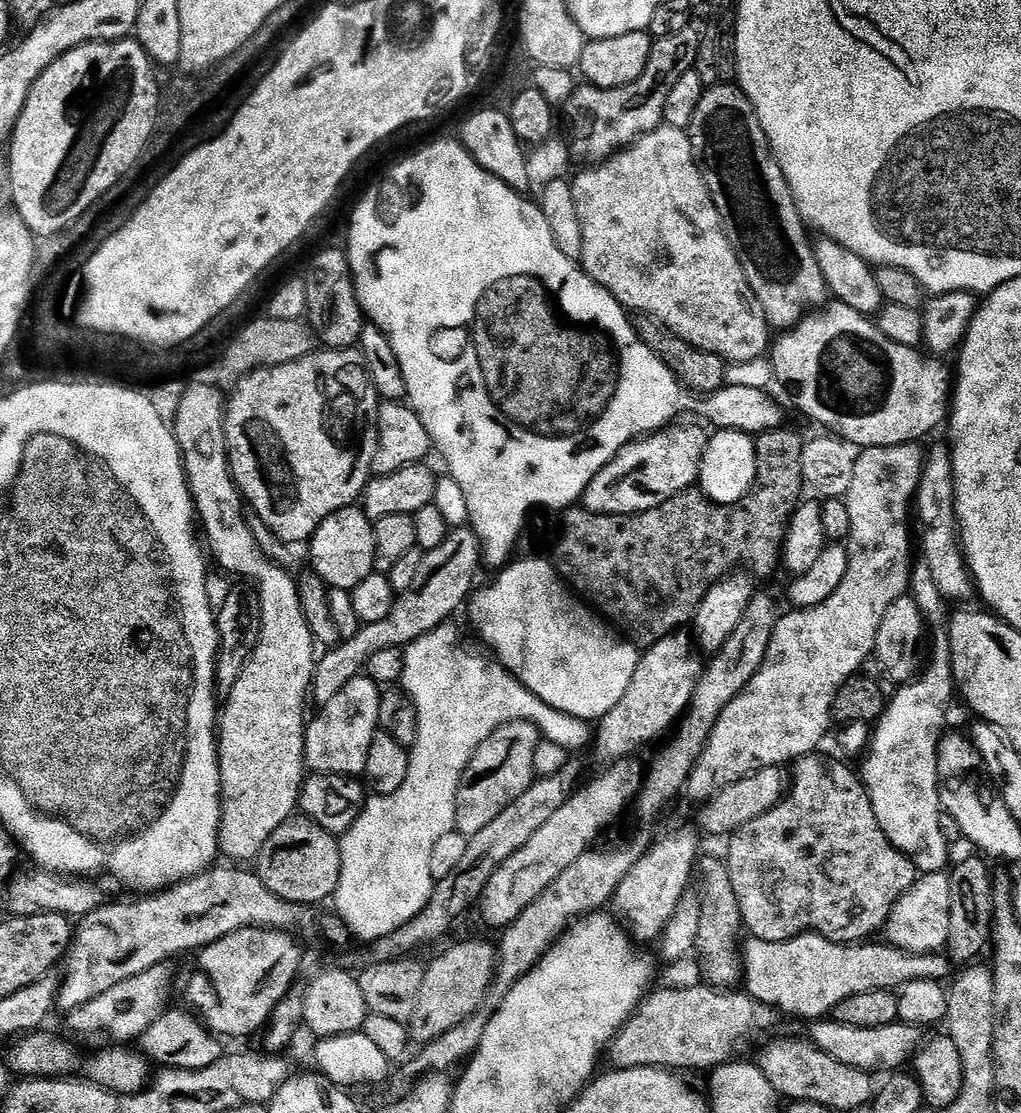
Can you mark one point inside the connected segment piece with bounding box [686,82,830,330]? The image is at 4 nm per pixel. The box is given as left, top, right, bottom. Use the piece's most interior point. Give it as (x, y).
(780, 263)

